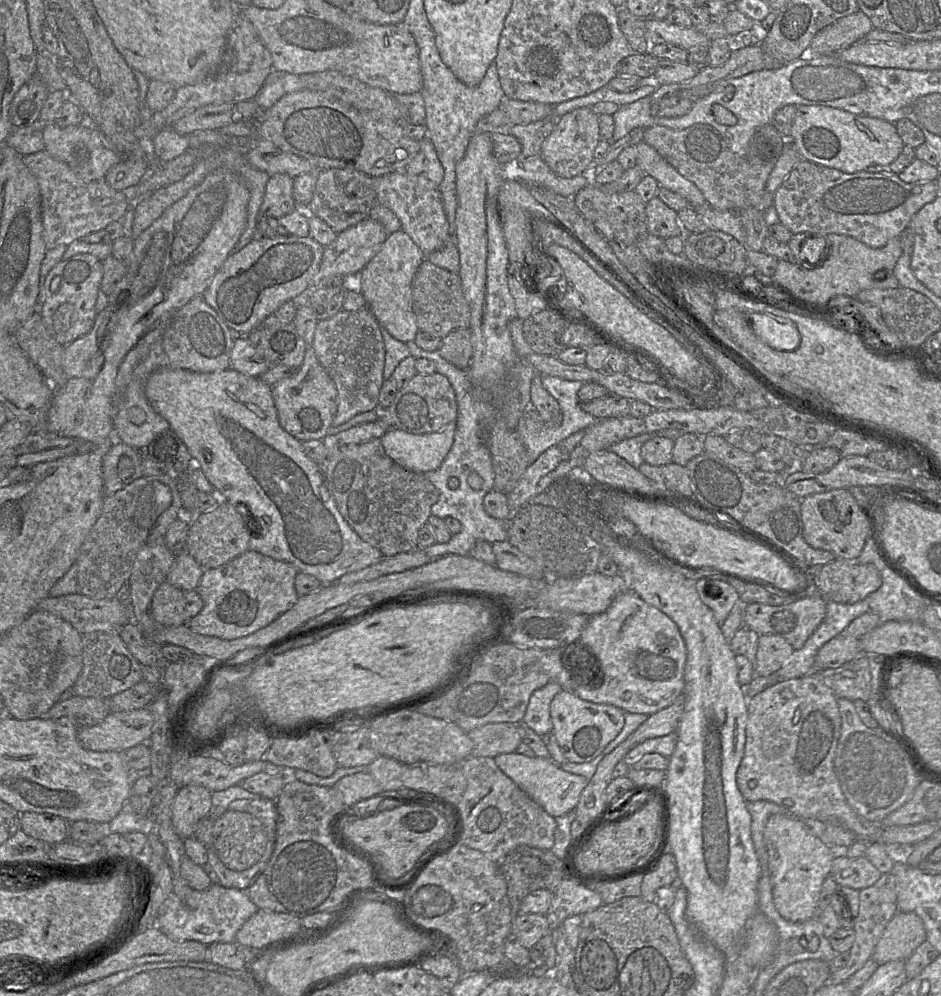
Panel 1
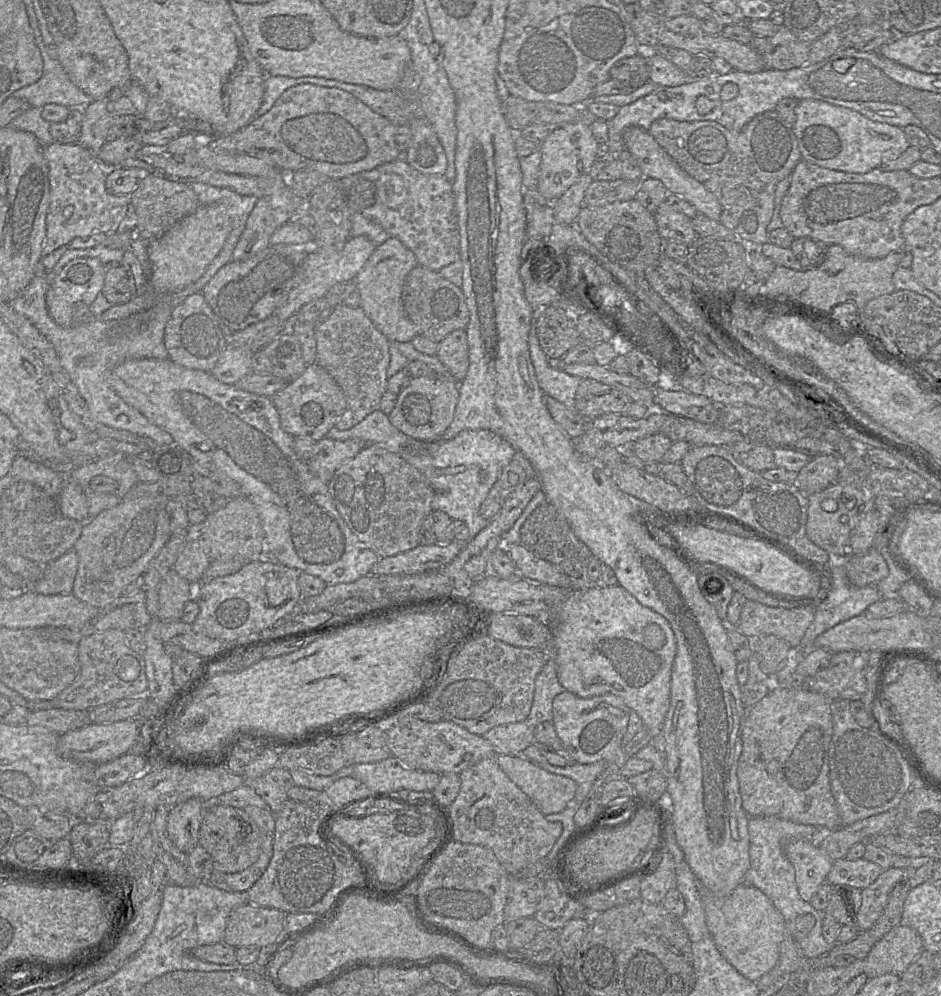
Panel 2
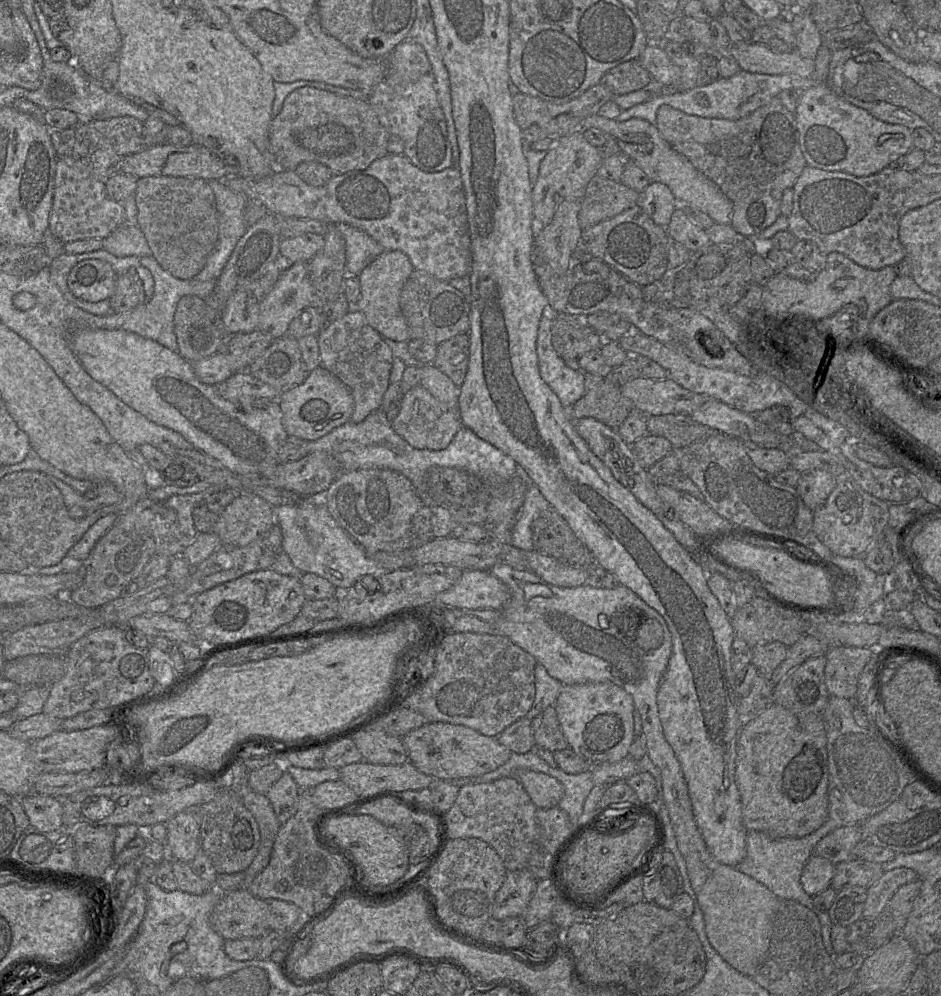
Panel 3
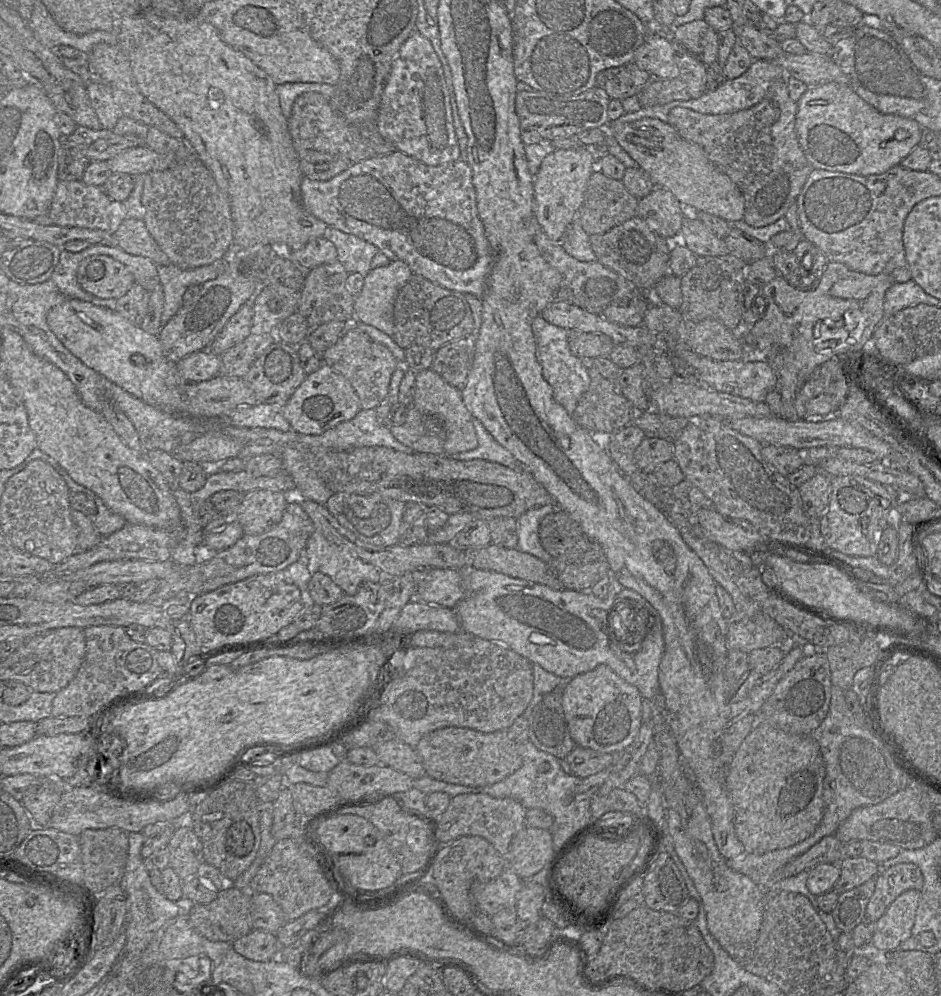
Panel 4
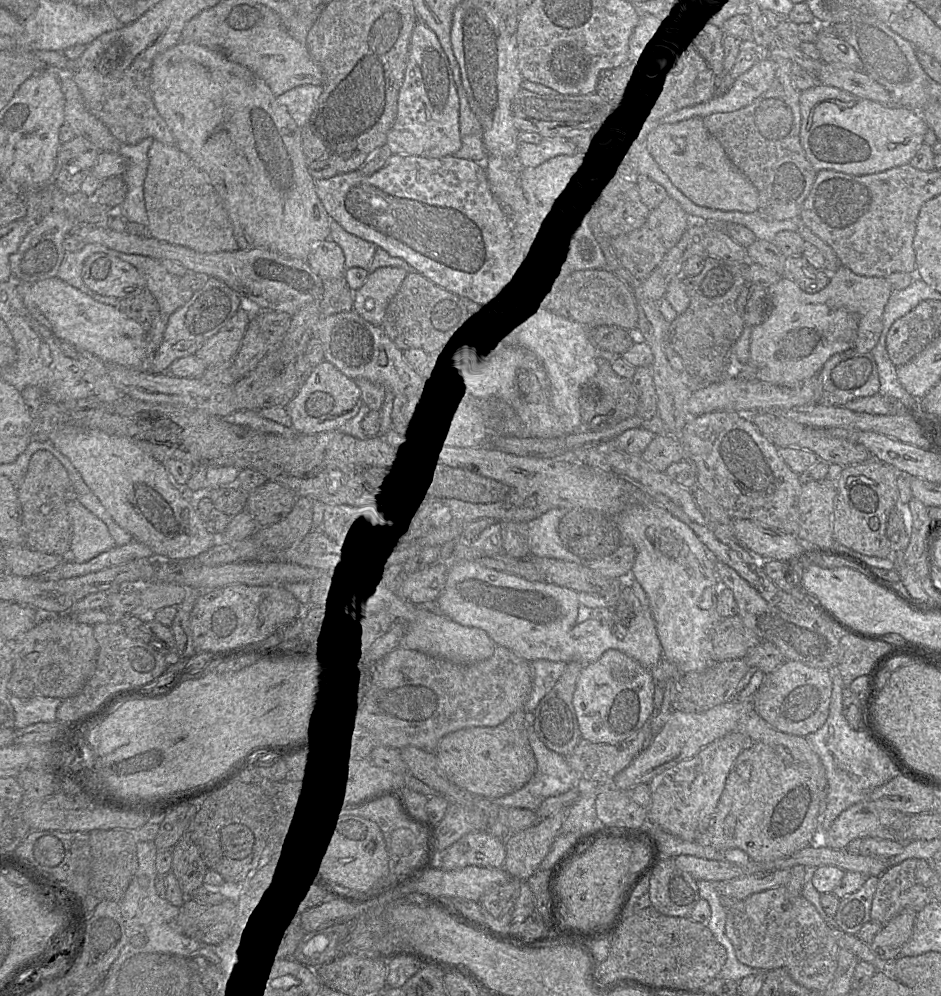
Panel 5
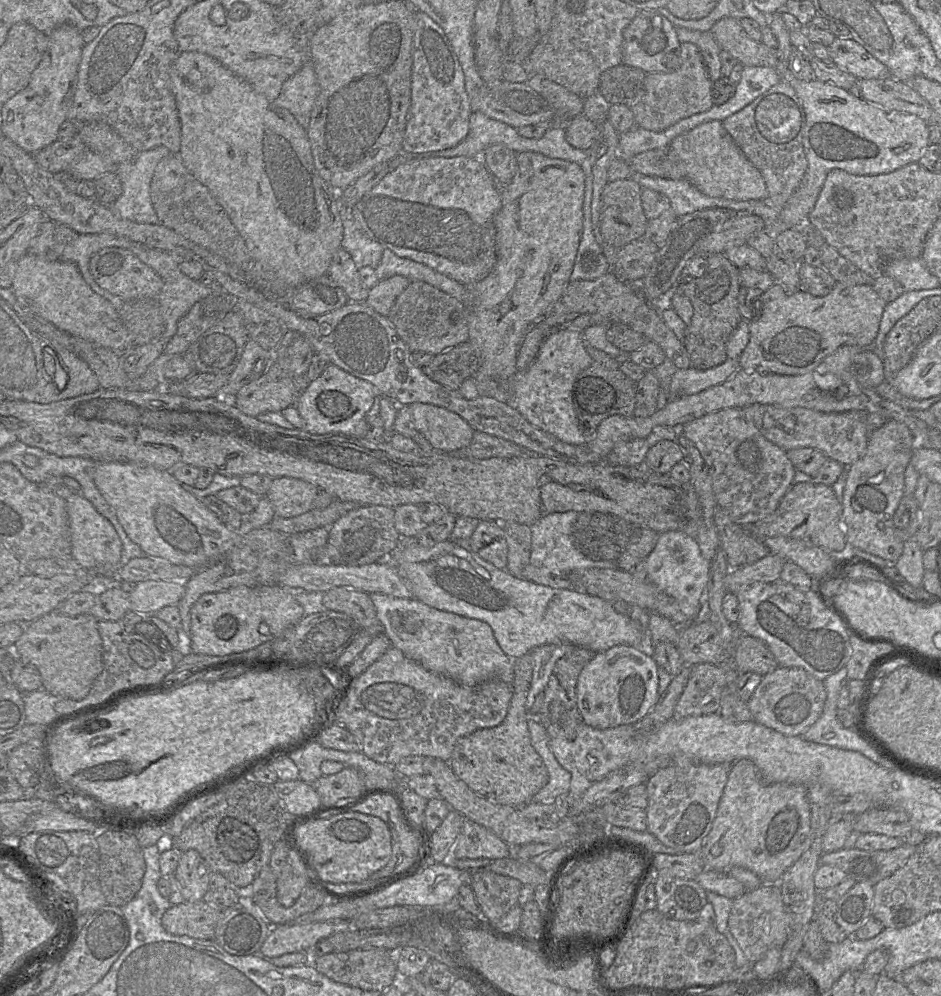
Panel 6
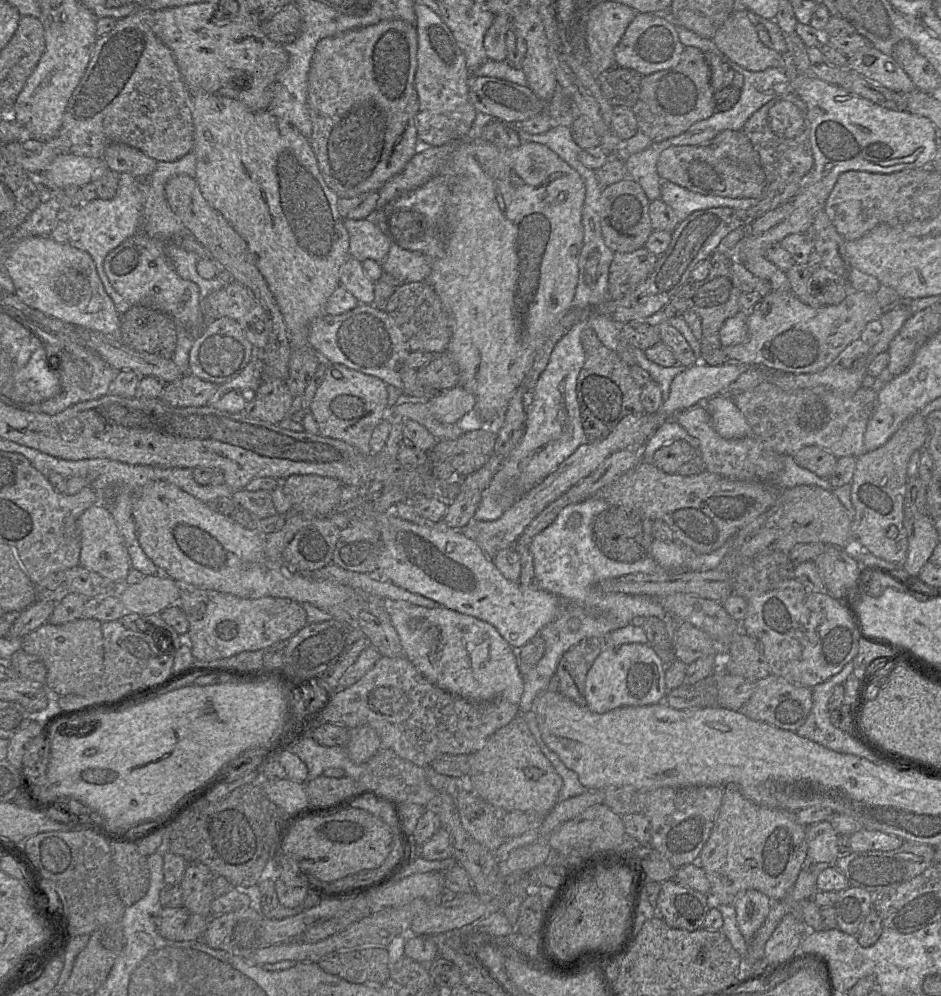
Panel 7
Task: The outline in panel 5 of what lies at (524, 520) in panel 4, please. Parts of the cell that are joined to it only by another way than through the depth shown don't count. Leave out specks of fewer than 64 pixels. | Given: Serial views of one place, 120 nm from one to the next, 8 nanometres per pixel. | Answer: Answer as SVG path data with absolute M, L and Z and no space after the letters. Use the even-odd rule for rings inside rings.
M559 508L551 509L527 523L529 550L532 556L584 564L584 560L564 547L558 535L559 522L568 511Z

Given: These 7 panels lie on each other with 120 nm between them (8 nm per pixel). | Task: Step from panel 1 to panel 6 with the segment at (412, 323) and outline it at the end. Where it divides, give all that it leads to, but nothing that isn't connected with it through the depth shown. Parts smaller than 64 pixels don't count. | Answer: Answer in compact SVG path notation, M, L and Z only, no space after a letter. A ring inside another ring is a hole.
M392 276L378 281L371 289L365 303L377 313L388 316L397 297L411 281L404 276Z

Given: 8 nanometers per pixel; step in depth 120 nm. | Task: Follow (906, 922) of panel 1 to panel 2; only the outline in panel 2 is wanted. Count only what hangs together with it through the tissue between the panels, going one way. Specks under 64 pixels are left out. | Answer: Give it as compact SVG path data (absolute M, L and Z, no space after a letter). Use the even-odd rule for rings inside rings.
M899 923L863 959L863 973L868 978L888 973L901 975L923 950L923 941L917 931Z

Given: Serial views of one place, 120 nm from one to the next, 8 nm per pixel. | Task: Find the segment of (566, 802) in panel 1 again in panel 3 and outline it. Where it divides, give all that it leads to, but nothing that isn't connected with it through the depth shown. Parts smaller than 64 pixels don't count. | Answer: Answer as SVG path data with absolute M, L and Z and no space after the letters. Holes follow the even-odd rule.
M522 768L515 770L513 777L521 783L537 808L556 807L565 794L561 782L542 772Z

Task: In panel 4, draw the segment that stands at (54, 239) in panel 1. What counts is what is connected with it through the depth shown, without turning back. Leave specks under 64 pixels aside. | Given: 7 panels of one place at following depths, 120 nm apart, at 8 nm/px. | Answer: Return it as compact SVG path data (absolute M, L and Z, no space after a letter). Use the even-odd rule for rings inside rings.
M59 180L48 211L54 225L103 230L113 234L125 218L123 203L111 199L102 186L87 185L81 180Z

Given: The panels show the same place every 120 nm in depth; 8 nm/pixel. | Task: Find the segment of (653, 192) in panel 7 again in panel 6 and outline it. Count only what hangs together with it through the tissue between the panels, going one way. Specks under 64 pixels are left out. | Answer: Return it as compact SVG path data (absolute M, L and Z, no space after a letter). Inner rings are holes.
M634 126L625 133L620 134L618 144L618 158L629 161L635 155L660 148L667 148L677 136L665 136L668 128L661 132L654 132L640 126Z

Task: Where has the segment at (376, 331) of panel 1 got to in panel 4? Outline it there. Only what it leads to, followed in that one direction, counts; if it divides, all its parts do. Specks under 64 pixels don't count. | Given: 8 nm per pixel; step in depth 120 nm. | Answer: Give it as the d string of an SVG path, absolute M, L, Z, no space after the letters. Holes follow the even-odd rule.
M360 331L345 332L322 354L322 362L343 375L358 395L361 409L375 409L387 396L394 370L399 363L383 344L373 341Z

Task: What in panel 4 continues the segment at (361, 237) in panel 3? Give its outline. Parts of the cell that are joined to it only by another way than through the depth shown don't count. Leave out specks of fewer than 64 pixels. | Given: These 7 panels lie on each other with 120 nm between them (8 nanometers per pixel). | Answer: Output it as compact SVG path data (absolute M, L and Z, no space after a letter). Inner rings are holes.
M327 227L325 238L329 239L337 251L337 260L348 273L358 272L364 277L371 270L371 262L380 250L373 244L333 227Z

